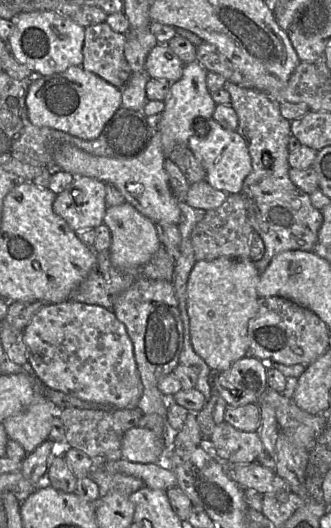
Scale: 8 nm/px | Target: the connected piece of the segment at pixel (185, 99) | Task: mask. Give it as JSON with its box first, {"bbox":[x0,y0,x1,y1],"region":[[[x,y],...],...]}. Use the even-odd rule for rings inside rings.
{"bbox":[157,60,216,159],"region":[[[197,60],[185,64],[182,78],[173,83],[164,100],[165,108],[157,130],[161,134],[165,159],[177,146],[188,146],[190,137],[196,133],[194,122],[197,118],[212,119],[216,104],[207,88],[206,75],[207,70]]]}

